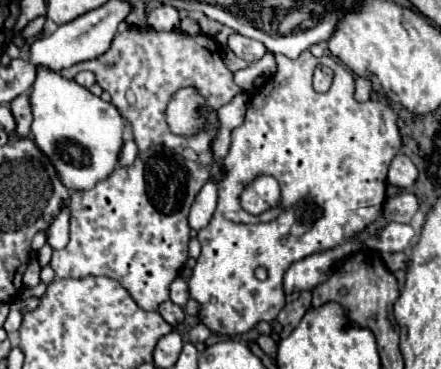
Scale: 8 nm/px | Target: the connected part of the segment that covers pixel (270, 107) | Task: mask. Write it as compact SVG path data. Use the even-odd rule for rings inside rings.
M309 50L295 60L283 54L277 54L275 58L277 74L273 74L261 90L251 92L245 122L231 132L231 148L223 160L223 176L217 182L217 210L211 222L199 230L197 240L201 242L201 254L193 268L193 276L187 282L191 298L201 304L201 322L217 334L245 334L259 322L271 322L277 318L285 306L285 292L281 286L283 274L293 262L335 248L381 216L387 188L385 174L403 142L397 128L399 114L379 100L355 100L355 76L339 60L331 56L315 58ZM319 64L335 70L335 80L325 94L317 94L311 84L315 66ZM259 174L271 174L277 178L281 184L281 208L287 210L271 222L245 222L245 210L239 204L239 194L243 186ZM295 222L301 222L301 228L305 230L301 236L293 234ZM259 266L269 274L263 282L255 278L255 270Z

